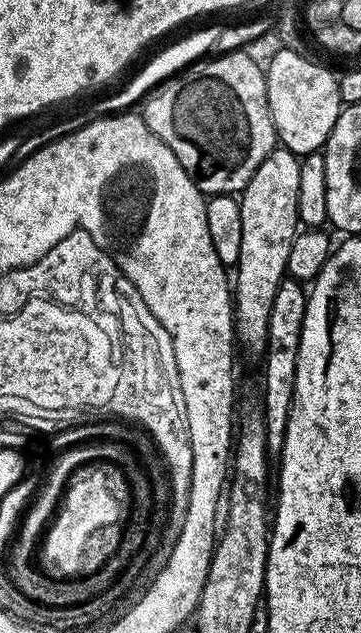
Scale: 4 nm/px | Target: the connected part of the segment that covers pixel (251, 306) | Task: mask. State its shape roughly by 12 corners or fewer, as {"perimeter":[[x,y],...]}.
{"perimeter":[[276,148],[238,199],[235,336],[266,351],[287,274],[300,159]]}

